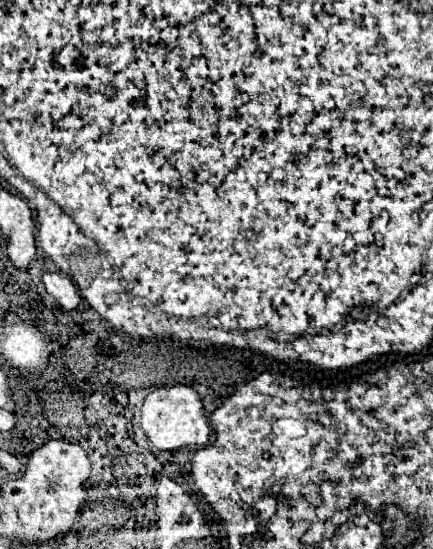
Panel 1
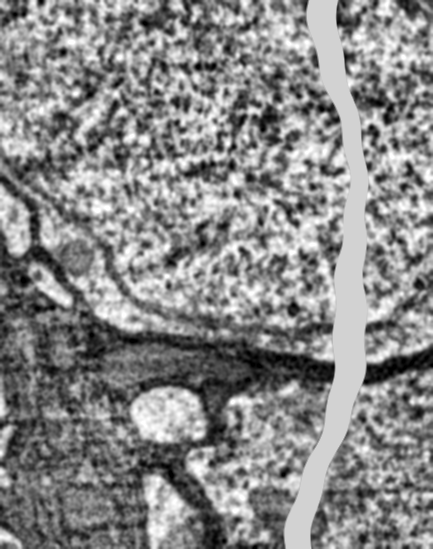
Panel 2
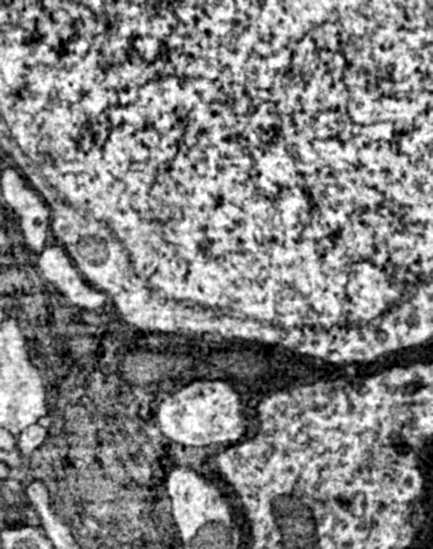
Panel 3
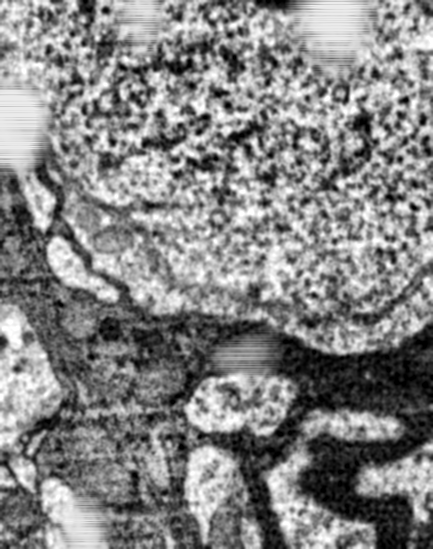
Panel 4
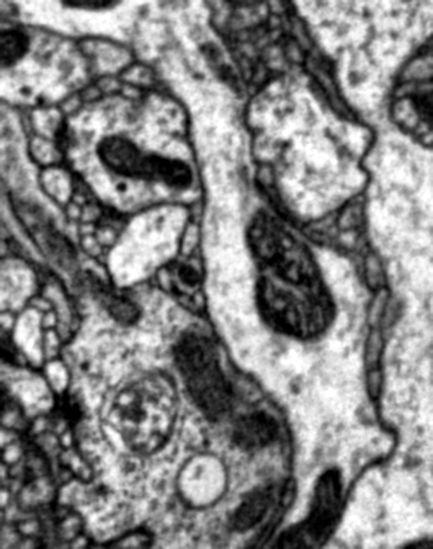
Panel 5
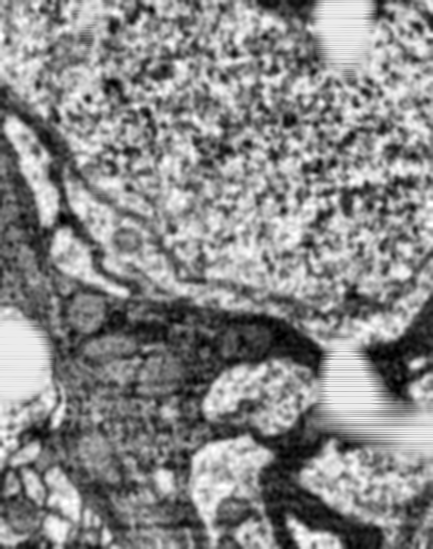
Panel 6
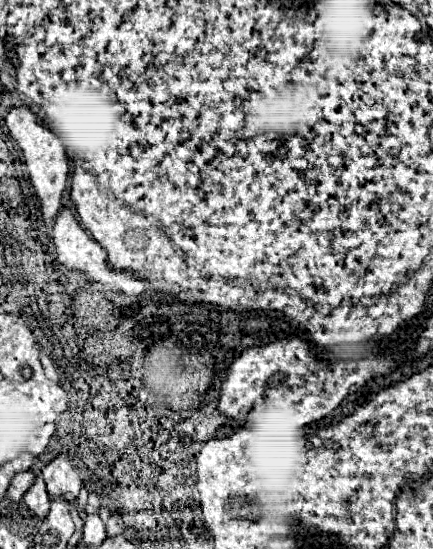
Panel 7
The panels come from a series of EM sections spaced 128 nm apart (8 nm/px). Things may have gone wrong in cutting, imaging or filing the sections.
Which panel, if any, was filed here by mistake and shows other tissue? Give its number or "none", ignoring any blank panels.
5

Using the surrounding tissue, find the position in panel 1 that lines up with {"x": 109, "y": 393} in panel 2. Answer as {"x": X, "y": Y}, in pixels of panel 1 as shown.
{"x": 128, "y": 394}

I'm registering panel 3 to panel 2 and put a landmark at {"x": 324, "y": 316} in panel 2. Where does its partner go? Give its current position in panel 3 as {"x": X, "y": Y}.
{"x": 337, "y": 317}

